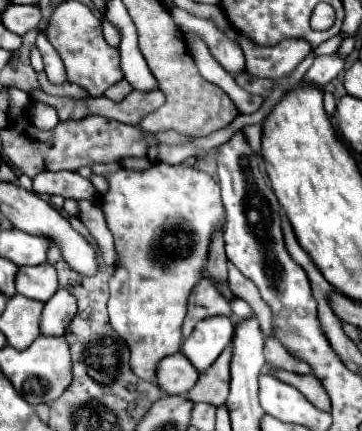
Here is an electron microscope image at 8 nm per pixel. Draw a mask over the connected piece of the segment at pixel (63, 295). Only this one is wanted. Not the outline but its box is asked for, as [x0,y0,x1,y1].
[41,289,77,335]

